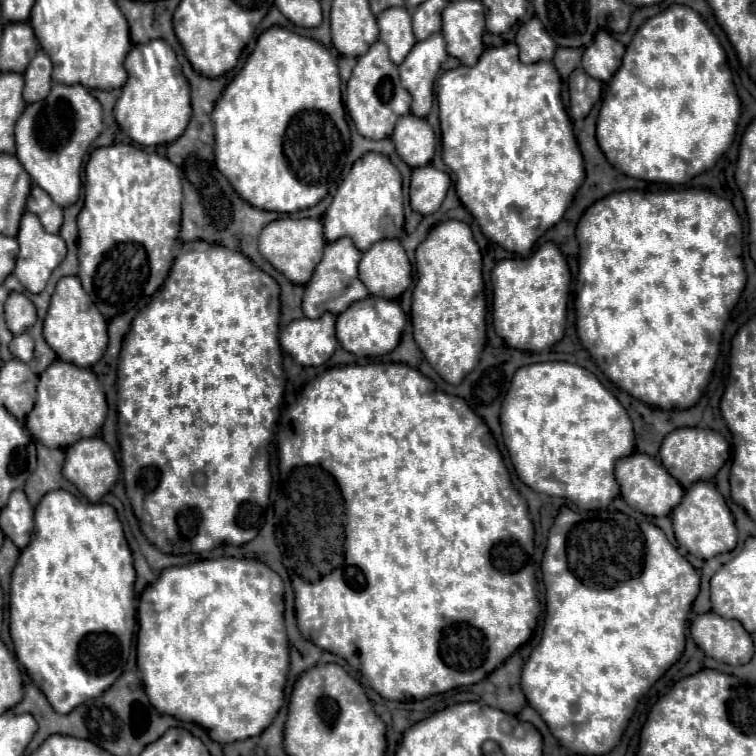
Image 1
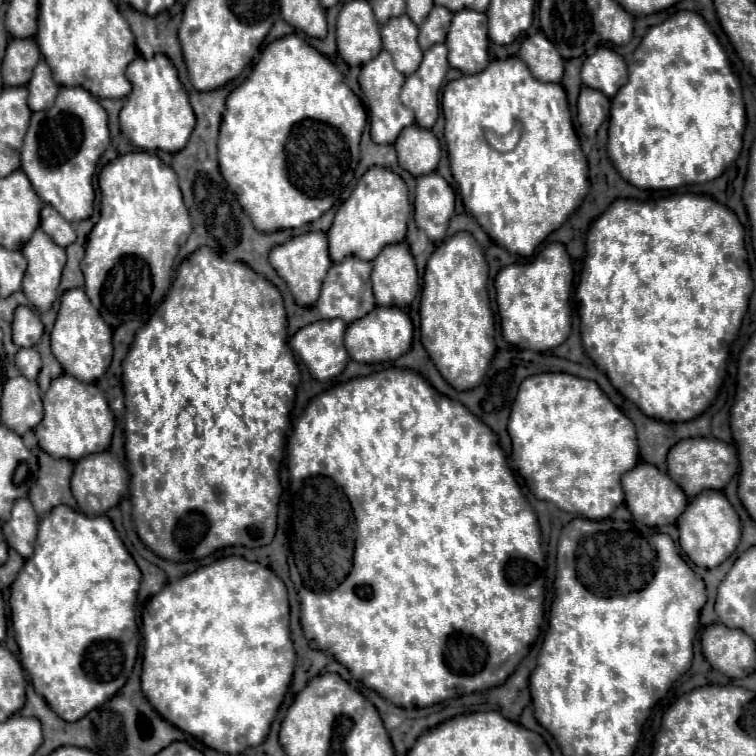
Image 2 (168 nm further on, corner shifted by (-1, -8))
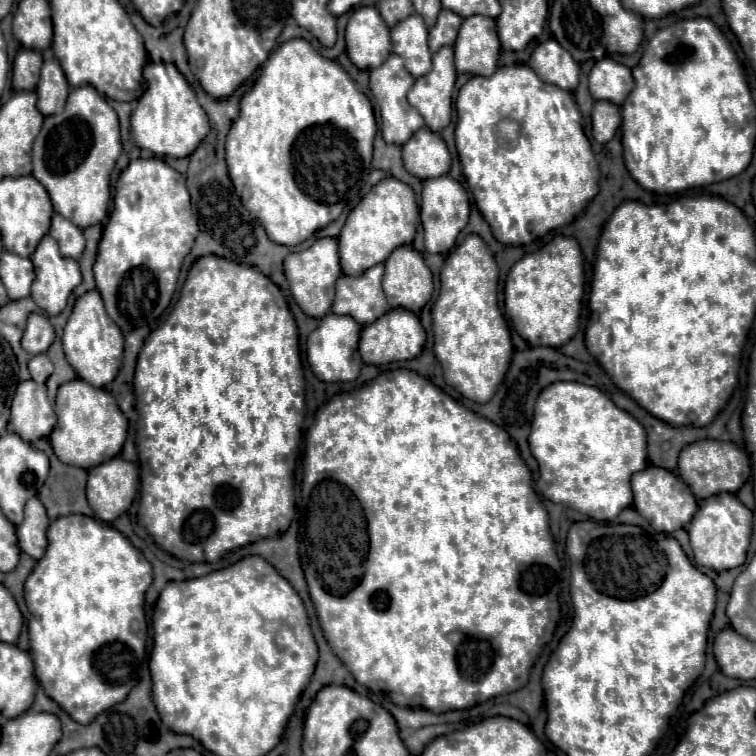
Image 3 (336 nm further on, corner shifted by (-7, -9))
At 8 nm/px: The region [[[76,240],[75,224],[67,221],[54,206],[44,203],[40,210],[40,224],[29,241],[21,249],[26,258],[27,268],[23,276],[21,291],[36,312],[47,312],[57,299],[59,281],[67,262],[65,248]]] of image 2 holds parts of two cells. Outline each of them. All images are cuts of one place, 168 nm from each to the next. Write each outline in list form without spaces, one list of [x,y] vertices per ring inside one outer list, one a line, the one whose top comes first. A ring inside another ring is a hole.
[[[44,203],[40,210],[40,229],[46,232],[55,245],[68,247],[76,240],[75,224],[67,221],[54,206]]]
[[[38,226],[22,247],[21,253],[27,262],[21,291],[36,312],[47,312],[58,296],[58,284],[67,262],[65,248],[55,245]]]

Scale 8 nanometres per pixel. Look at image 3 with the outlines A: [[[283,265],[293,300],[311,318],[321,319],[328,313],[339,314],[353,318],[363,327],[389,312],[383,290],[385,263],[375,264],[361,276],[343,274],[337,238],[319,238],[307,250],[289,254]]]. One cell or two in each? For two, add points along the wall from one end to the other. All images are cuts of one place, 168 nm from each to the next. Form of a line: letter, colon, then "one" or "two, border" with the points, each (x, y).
A: two, border (343, 274), (334, 284), (331, 312)

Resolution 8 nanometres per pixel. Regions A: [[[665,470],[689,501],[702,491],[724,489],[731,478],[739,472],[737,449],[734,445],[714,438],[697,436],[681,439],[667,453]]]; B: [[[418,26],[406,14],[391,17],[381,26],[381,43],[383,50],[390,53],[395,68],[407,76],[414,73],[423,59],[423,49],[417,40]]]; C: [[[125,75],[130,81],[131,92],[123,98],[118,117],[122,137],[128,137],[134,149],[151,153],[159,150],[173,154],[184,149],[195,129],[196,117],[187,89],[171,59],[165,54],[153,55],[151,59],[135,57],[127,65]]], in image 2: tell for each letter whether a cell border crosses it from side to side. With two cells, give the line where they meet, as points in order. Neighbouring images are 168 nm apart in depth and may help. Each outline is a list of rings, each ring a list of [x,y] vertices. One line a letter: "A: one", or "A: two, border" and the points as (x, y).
A: one
B: one
C: one

